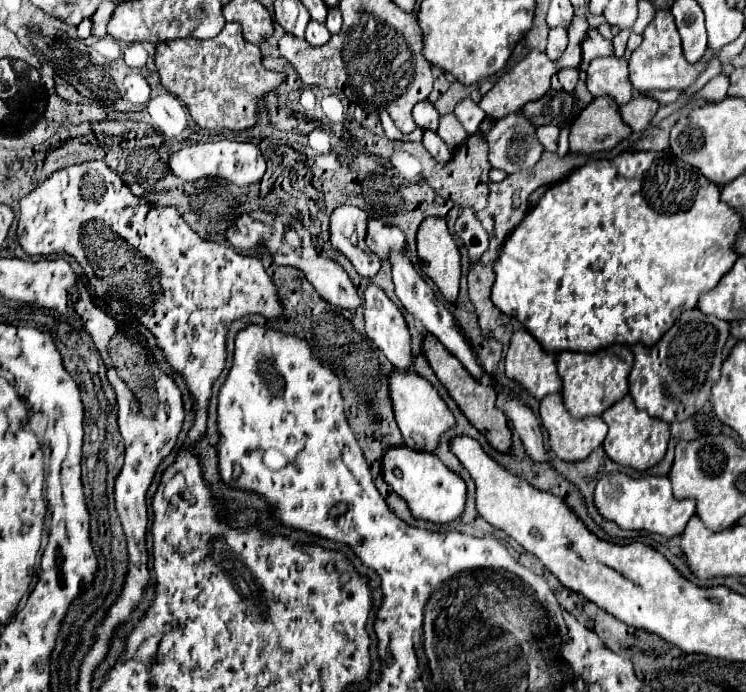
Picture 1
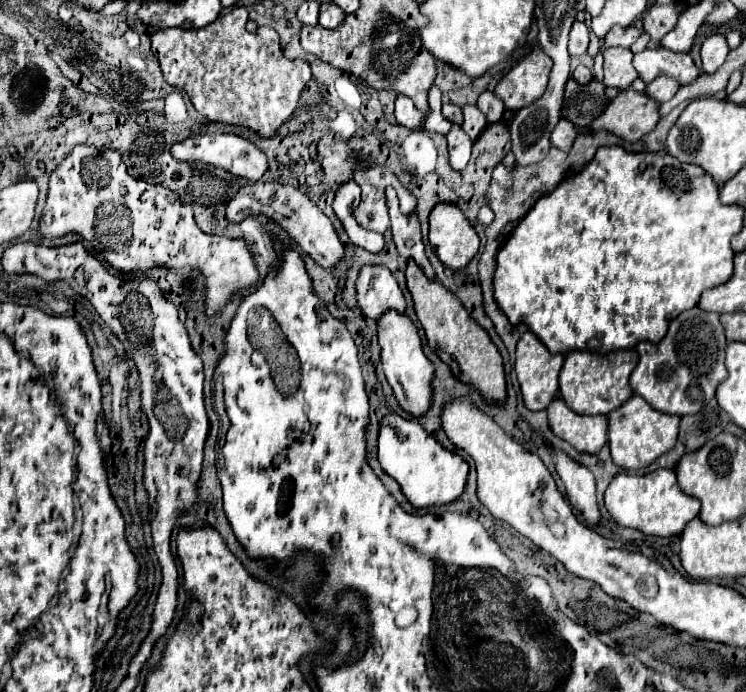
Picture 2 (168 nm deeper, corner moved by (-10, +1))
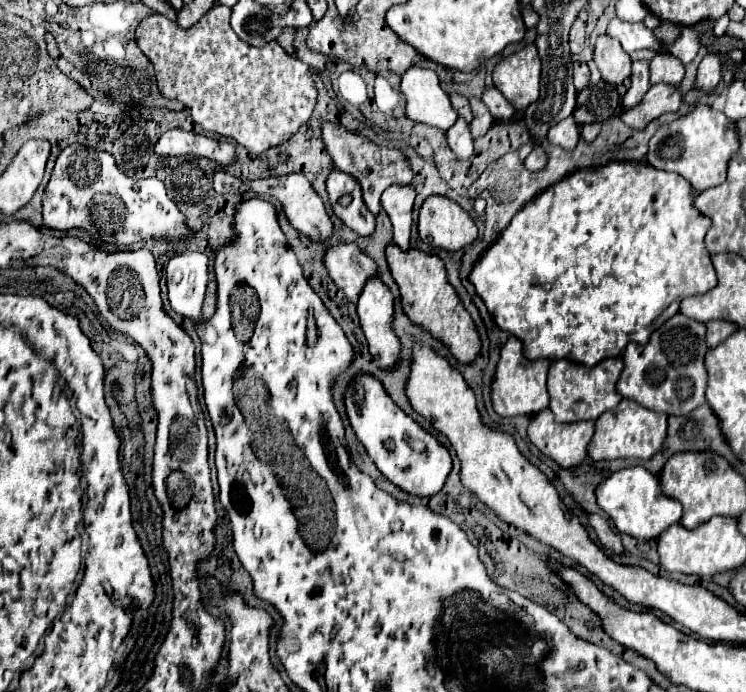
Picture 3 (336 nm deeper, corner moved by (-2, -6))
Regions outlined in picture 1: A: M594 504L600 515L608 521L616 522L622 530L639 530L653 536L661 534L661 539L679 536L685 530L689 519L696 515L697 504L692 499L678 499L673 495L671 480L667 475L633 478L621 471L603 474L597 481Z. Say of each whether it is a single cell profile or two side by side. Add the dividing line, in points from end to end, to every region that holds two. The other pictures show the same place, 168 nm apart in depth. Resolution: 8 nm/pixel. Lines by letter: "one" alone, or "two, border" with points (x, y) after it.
A: one

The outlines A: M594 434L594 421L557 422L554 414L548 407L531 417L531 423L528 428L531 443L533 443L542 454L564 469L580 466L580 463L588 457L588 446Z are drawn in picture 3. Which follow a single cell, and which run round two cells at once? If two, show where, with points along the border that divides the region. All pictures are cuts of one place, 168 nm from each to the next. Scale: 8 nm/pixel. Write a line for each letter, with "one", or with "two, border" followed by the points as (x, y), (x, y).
A: one

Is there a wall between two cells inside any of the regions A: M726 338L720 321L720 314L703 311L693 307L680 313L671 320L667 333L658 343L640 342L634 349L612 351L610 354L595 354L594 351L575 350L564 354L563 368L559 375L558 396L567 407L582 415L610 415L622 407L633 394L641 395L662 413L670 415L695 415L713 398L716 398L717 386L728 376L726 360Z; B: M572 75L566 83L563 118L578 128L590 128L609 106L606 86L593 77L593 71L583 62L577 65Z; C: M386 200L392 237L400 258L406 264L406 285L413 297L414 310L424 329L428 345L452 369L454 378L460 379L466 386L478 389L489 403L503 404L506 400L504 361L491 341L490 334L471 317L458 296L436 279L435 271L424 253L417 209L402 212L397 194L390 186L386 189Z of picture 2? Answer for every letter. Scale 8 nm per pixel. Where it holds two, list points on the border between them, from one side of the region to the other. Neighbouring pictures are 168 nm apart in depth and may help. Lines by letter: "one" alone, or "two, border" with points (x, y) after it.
A: two, border (634, 347), (638, 358), (628, 379), (628, 383), (634, 393)
B: two, border (571, 78), (580, 84), (585, 84), (594, 78)
C: two, border (404, 262), (408, 258), (412, 258), (429, 277), (435, 278)

